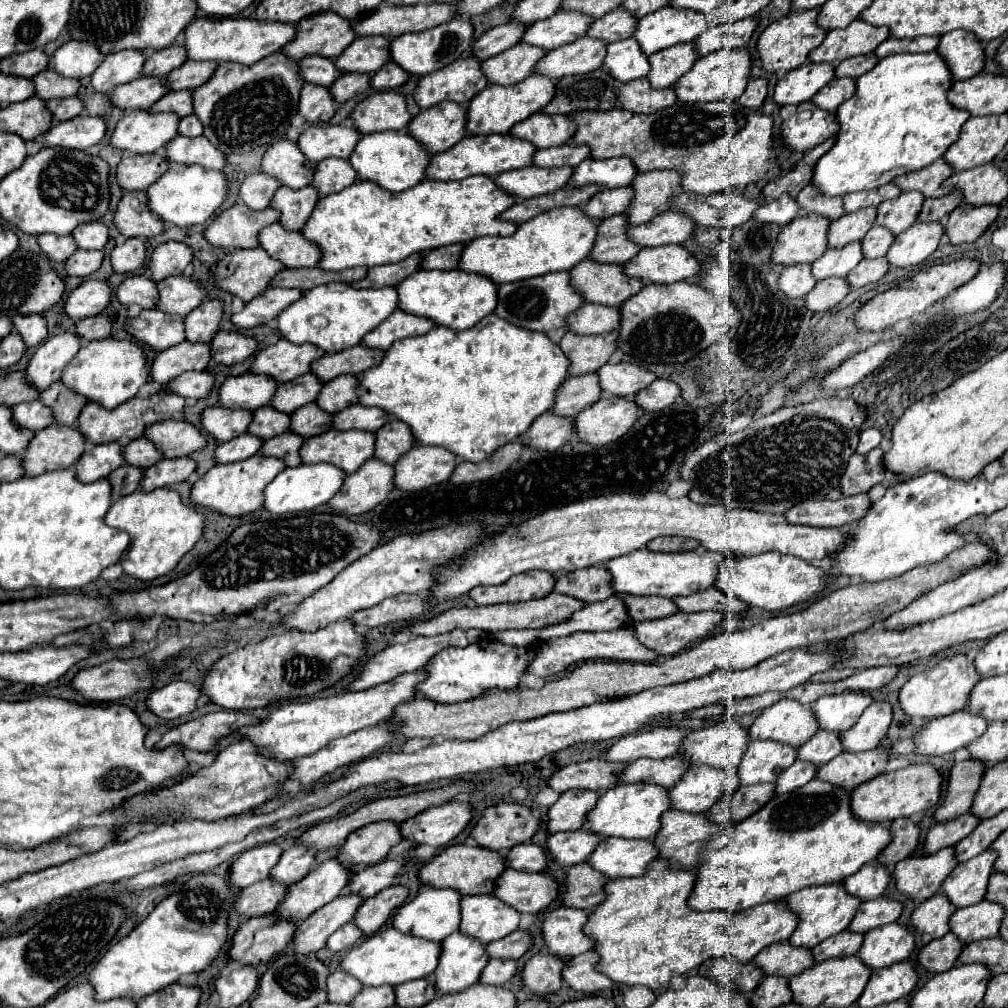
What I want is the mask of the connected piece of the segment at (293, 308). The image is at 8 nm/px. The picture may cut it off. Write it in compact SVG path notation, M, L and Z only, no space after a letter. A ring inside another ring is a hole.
M346 283L318 285L310 291L304 291L304 297L288 305L288 309L276 317L276 329L280 337L290 343L312 343L324 353L344 351L358 345L368 331L372 331L390 313L394 313L396 301L398 297L394 287L354 289Z

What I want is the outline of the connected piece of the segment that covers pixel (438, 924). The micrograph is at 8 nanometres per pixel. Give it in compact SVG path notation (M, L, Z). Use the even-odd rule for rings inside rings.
M422 887L418 895L400 905L394 913L392 927L400 933L412 935L412 937L424 937L428 941L440 943L444 937L454 933L460 925L460 895L454 889L434 889L434 887Z

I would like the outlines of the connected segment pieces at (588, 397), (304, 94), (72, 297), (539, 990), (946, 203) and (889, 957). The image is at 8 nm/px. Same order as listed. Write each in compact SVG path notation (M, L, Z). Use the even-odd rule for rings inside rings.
M586 373L578 377L568 377L562 381L562 385L556 391L554 405L550 411L554 411L560 417L572 419L578 415L584 407L592 405L600 397L600 385L596 373Z
M304 85L300 91L300 103L298 103L298 113L310 121L310 123L328 123L330 117L334 115L336 107L334 101L328 93L326 87L320 85Z
M84 281L66 297L64 311L72 319L92 317L104 311L110 301L110 287L106 281Z
M534 955L526 967L522 969L522 989L536 995L546 997L556 993L562 987L562 967L564 959L554 955Z
M956 191L944 195L940 199L926 199L922 213L918 215L918 221L942 221L960 203L962 203L962 193L956 193Z
M890 923L876 927L864 935L858 957L866 967L880 969L904 961L912 951L914 935L904 925Z

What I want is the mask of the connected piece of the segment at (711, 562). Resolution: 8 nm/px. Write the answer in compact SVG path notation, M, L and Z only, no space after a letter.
M636 549L634 553L626 553L622 557L610 559L606 563L612 573L612 587L616 593L630 595L662 595L662 597L680 597L682 593L666 593L666 591L688 591L696 593L702 589L714 587L714 577L718 571L718 561L722 557L736 557L724 553L710 551L676 551L676 553L654 553L650 549Z

